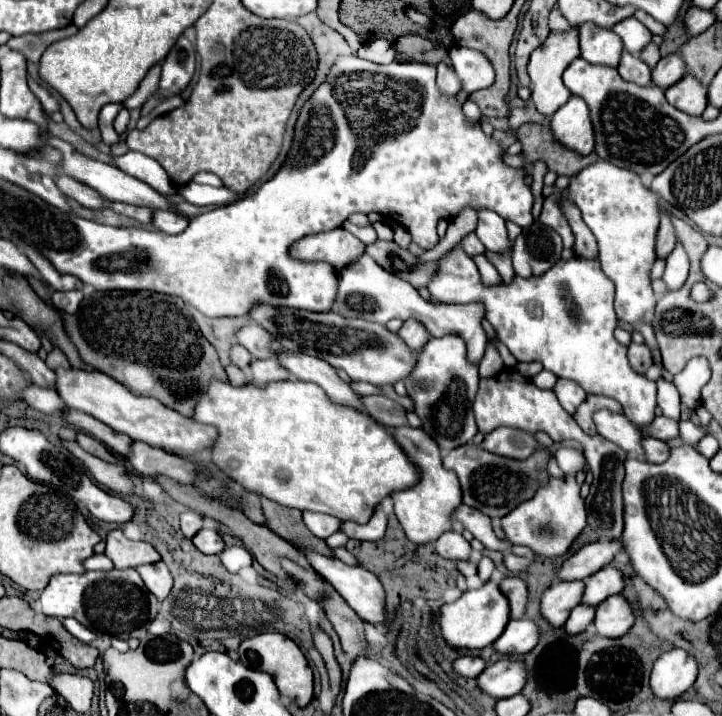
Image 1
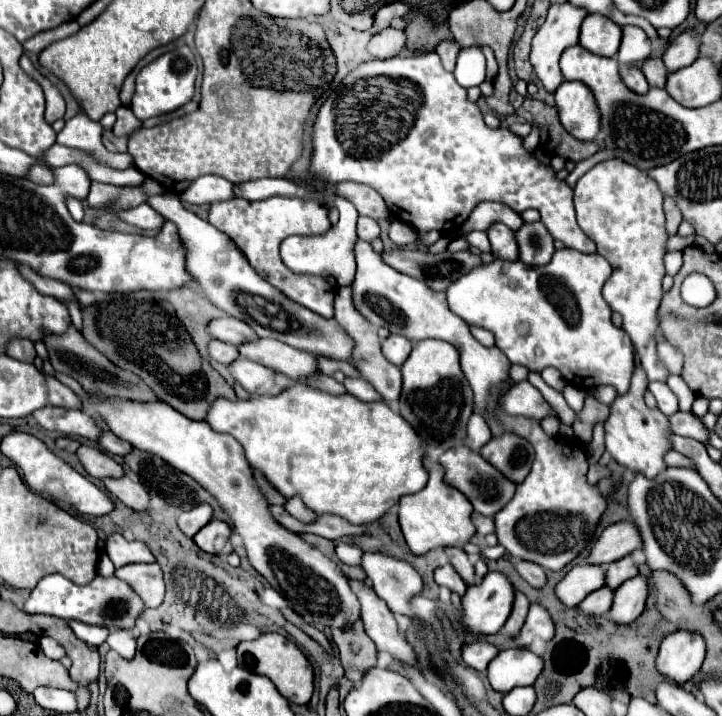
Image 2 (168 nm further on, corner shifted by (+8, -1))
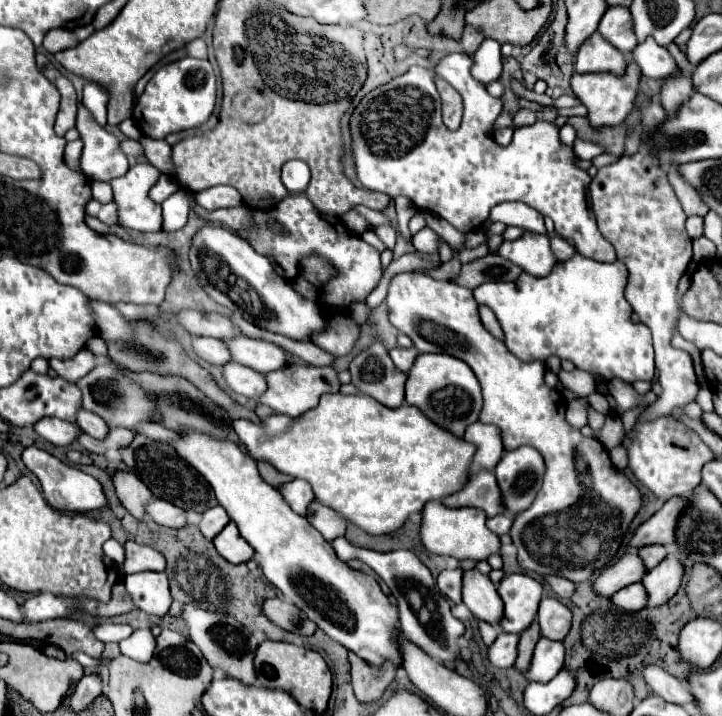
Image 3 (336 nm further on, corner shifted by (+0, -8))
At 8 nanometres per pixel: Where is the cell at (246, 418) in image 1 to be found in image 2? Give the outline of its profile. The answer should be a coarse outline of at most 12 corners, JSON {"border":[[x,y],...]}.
{"border":[[295,384],[219,398],[285,498],[351,524],[423,490],[423,438],[385,402]]}

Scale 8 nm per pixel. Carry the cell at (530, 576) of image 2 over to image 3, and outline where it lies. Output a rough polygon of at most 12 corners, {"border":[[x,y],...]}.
{"border":[[545,575],[547,585],[557,597],[571,597],[575,583]]}

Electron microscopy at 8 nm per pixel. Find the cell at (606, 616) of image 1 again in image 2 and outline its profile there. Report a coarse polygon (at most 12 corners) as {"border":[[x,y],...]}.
{"border":[[637,574],[615,590],[607,612],[613,622],[633,622],[645,608],[651,584]]}

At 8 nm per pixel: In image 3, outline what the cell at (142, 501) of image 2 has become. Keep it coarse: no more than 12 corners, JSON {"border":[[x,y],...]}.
{"border":[[151,499],[145,513],[159,525],[183,527],[185,511]]}

